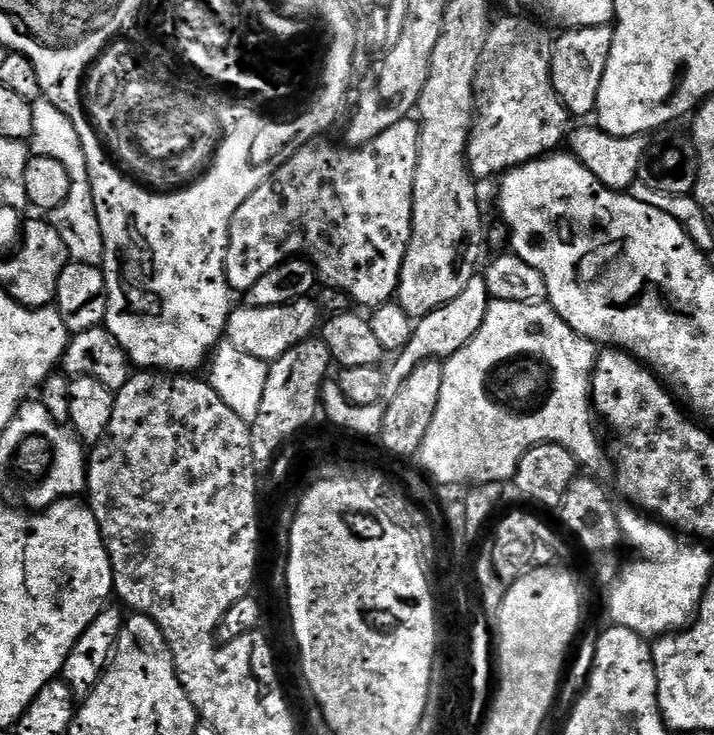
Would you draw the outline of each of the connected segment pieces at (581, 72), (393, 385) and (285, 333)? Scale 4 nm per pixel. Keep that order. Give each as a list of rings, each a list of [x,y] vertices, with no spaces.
[[[609,25],[593,28],[570,28],[559,33],[552,42],[552,85],[558,98],[568,107],[573,117],[591,117],[598,102],[598,86],[602,86],[602,74],[606,74],[606,62],[610,58],[610,46],[614,31]]]
[[[482,274],[472,276],[467,283],[466,290],[454,298],[453,302],[446,306],[439,307],[438,310],[421,317],[414,325],[410,342],[403,350],[395,355],[392,366],[388,366],[385,371],[383,382],[383,401],[388,401],[398,394],[399,387],[406,382],[414,367],[429,359],[445,360],[453,356],[478,332],[482,321],[486,316],[486,310],[491,303],[491,296],[486,286],[485,278]]]
[[[312,298],[295,300],[282,306],[258,306],[257,308],[236,306],[228,316],[226,339],[234,346],[238,346],[238,350],[244,351],[245,354],[271,362],[282,358],[282,354],[298,346],[298,342],[313,339],[315,332],[312,331],[315,328],[317,331],[321,320],[319,303]]]

